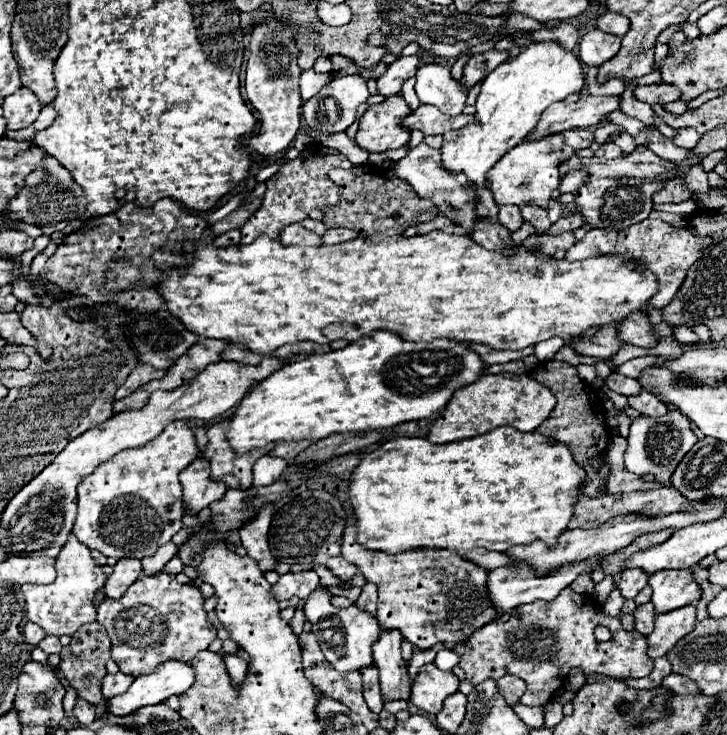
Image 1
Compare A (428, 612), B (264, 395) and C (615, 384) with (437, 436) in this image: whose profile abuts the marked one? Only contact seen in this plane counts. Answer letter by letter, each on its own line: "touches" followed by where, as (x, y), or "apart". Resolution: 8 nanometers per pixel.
A: apart
B: touches (457, 390)
C: apart

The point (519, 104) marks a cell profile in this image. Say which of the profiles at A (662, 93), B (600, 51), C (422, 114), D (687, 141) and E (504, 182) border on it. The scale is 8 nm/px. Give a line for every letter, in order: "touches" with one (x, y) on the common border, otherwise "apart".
A: apart
B: touches (580, 60)
C: touches (462, 126)
D: apart
E: touches (500, 158)

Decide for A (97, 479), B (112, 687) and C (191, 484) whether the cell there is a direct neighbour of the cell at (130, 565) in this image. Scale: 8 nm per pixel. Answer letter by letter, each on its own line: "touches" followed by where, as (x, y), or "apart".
A: touches (129, 557)
B: apart
C: apart

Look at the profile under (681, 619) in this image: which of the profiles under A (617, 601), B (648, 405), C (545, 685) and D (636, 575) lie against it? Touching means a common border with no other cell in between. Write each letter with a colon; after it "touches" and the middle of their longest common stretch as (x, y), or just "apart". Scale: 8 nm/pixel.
A: apart
B: apart
C: touches (647, 649)
D: apart

